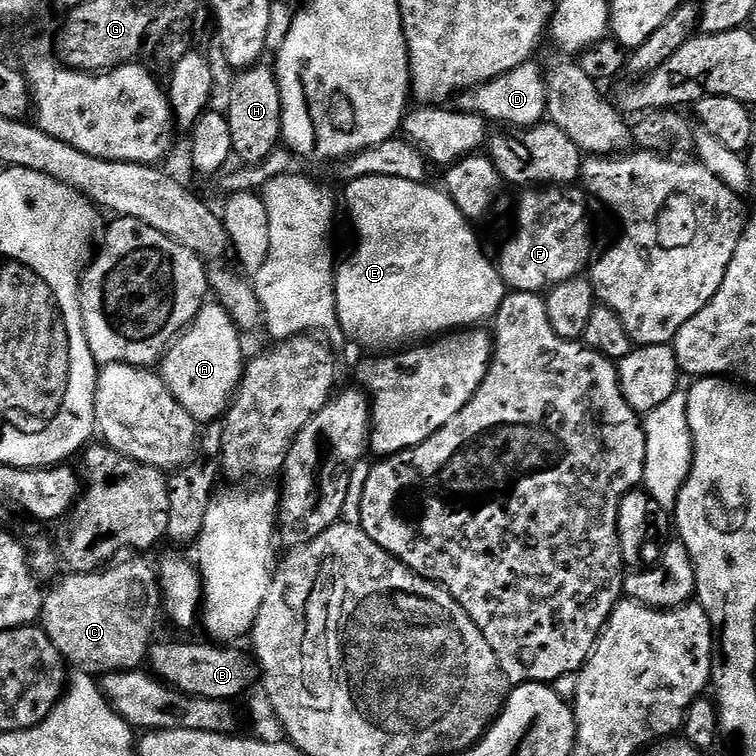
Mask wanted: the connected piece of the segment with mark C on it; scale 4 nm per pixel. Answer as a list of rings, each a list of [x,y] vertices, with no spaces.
[[[144,558],[124,559],[103,570],[68,574],[65,580],[57,579],[57,584],[44,592],[39,623],[50,642],[54,642],[54,646],[60,651],[60,657],[77,672],[88,672],[92,676],[103,678],[109,672],[139,669],[147,661],[148,649],[154,643],[152,635],[156,632],[156,612],[158,616],[158,609],[162,604],[158,572]]]

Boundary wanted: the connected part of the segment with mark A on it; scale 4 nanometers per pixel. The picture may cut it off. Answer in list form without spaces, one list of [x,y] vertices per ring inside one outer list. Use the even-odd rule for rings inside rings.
[[[206,302],[198,310],[192,323],[168,345],[168,350],[158,365],[158,375],[163,378],[170,394],[196,419],[197,425],[207,426],[219,421],[228,411],[232,398],[236,395],[237,388],[240,387],[240,380],[244,377],[246,355],[244,356],[240,339],[242,339],[242,333],[230,318],[227,310],[218,302]]]

